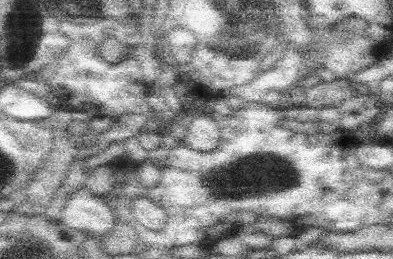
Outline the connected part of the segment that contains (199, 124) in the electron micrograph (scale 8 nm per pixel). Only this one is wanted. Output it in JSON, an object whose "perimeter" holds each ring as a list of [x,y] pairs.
{"perimeter":[[[204,110],[201,114],[185,121],[187,122],[187,131],[183,142],[188,149],[210,152],[218,148],[221,141],[221,128],[209,111]]]}

